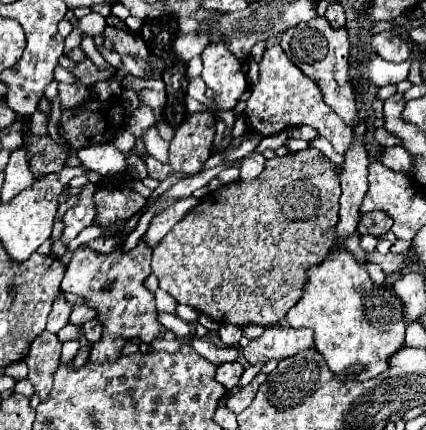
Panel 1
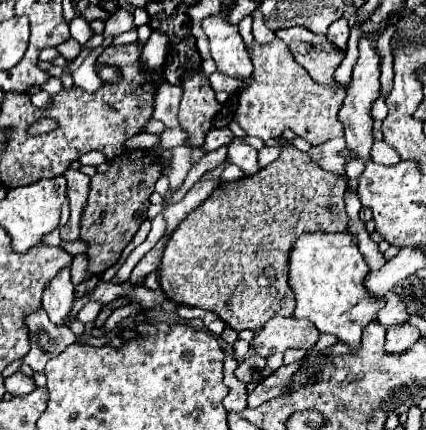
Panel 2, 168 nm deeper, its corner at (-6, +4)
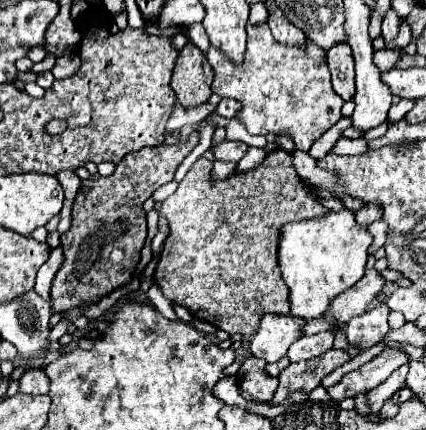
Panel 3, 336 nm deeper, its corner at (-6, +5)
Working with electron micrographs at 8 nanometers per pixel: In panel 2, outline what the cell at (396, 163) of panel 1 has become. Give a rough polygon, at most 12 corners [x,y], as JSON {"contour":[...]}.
{"contour":[[382,142],[372,146],[372,162],[398,164],[398,152]]}

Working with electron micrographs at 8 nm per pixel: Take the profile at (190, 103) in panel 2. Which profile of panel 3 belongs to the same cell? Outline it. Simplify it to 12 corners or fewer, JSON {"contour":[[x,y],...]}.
{"contour":[[186,43],[176,59],[172,89],[178,103],[198,107],[212,93],[206,55]]}

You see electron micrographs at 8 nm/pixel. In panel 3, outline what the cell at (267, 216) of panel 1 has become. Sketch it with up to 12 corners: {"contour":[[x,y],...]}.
{"contour":[[288,151],[162,203],[154,281],[230,335],[290,313],[280,227],[322,217]]}

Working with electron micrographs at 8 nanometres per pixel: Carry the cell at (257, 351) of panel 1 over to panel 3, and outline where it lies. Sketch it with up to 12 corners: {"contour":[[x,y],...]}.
{"contour":[[266,313],[250,341],[254,357],[274,363],[300,339],[306,321]]}

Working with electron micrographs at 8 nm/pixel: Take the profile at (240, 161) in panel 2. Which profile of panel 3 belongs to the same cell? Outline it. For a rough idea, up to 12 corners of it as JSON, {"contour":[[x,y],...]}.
{"contour":[[224,139],[212,145],[214,159],[240,161],[248,145]]}

